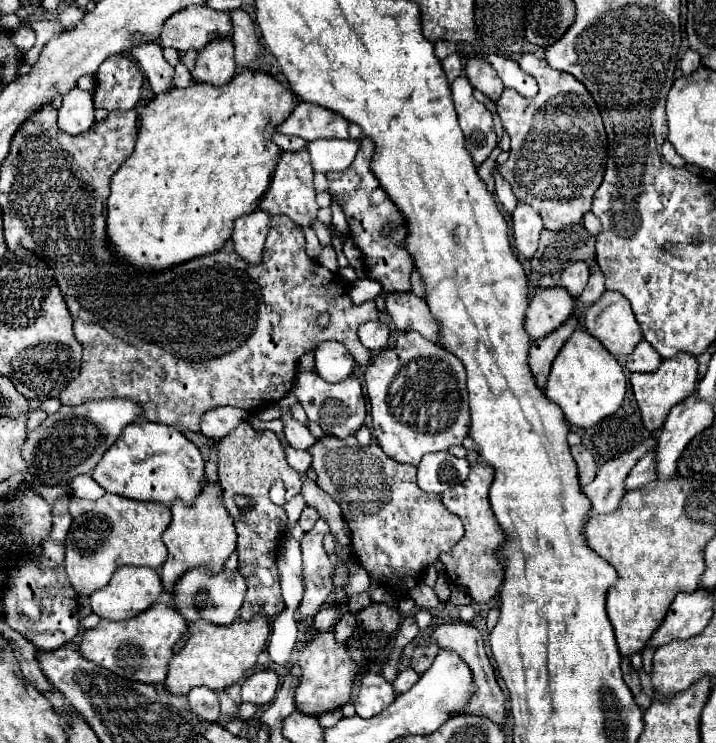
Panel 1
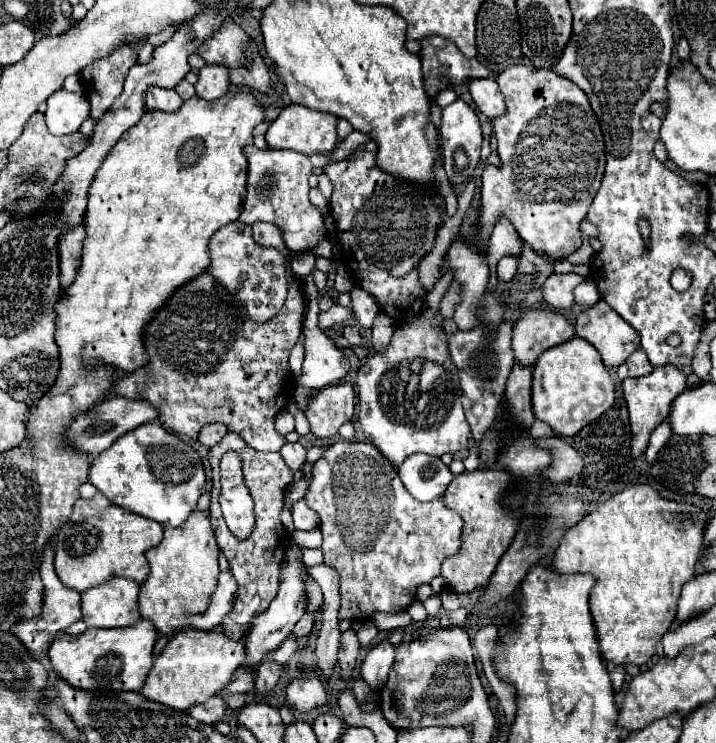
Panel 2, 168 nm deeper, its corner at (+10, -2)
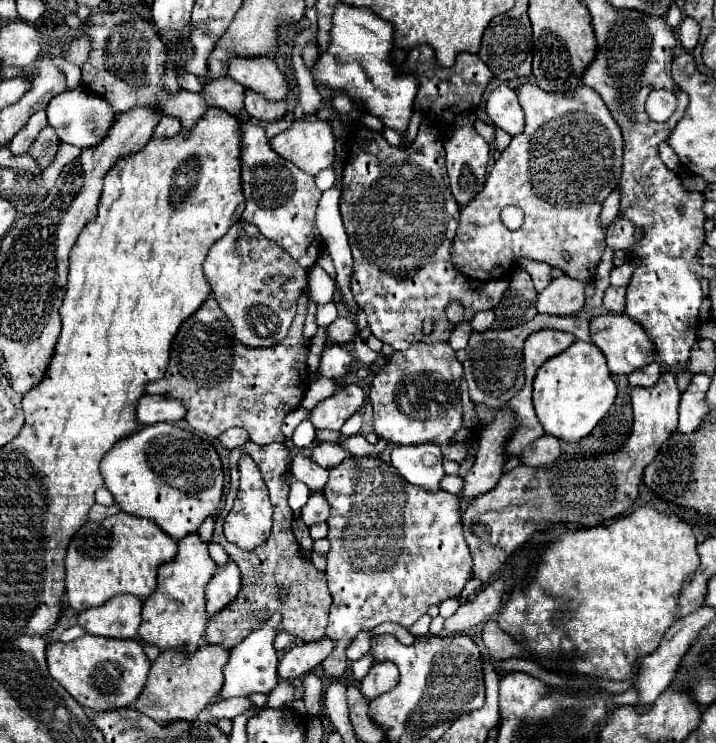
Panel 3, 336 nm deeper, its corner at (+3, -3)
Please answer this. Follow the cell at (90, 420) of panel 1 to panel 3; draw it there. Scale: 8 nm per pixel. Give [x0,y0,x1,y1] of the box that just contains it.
[136,395,186,425]

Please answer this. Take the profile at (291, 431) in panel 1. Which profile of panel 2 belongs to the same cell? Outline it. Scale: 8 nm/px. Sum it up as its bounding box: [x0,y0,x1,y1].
[281,442,307,470]

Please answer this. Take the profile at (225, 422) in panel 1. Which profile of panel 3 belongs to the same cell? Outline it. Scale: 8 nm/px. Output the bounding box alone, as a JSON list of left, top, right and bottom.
[220,429,250,449]

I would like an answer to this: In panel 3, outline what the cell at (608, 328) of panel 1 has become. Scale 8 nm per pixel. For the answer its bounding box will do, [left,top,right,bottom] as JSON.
[590,315,654,375]

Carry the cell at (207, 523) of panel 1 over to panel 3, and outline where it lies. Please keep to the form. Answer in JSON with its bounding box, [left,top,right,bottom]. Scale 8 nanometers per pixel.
[138,533,218,655]

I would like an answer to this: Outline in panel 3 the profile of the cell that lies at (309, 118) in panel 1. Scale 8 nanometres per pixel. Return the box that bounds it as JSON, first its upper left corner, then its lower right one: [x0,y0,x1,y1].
[270,121,334,175]

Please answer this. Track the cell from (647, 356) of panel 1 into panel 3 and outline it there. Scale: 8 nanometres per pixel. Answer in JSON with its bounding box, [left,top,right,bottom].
[628,363,660,387]

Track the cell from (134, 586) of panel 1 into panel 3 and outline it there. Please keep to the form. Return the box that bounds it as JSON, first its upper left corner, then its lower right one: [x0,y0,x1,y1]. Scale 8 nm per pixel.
[78,595,142,639]

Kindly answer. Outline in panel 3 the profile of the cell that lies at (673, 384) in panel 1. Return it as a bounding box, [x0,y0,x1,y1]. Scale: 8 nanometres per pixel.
[464,373,680,581]

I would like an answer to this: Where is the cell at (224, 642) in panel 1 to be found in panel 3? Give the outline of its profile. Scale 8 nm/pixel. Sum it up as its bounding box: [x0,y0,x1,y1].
[134,647,228,725]

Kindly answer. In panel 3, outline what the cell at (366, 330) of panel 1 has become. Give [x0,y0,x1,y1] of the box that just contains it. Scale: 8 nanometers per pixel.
[326,317,358,345]

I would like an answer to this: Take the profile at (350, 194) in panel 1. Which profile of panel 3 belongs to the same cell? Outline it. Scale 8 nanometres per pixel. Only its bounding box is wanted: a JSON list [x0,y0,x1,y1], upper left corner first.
[340,45,508,349]

